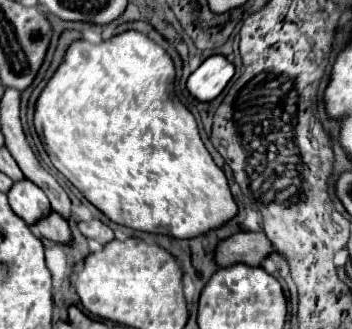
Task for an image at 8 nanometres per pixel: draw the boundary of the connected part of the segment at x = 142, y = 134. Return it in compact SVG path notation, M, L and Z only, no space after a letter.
M125 30L117 36L113 36L111 40L103 40L101 44L93 44L89 40L75 40L71 42L71 46L67 48L63 62L59 64L59 68L55 70L55 74L51 76L51 80L47 82L47 86L41 90L41 94L37 96L35 102L35 112L33 112L33 122L35 122L35 130L39 134L39 138L43 140L45 152L51 160L51 164L93 204L97 206L109 220L123 224L127 228L133 230L141 230L141 232L153 232L153 234L169 234L175 238L193 238L199 234L205 234L211 228L221 226L223 222L227 222L229 218L233 218L237 212L237 204L231 198L229 186L227 186L227 178L225 174L215 166L215 162L211 160L207 148L203 146L201 138L199 138L199 130L197 130L197 122L193 118L193 114L179 102L179 98L175 98L175 66L171 56L151 38L147 38L145 34L137 32L137 30Z

